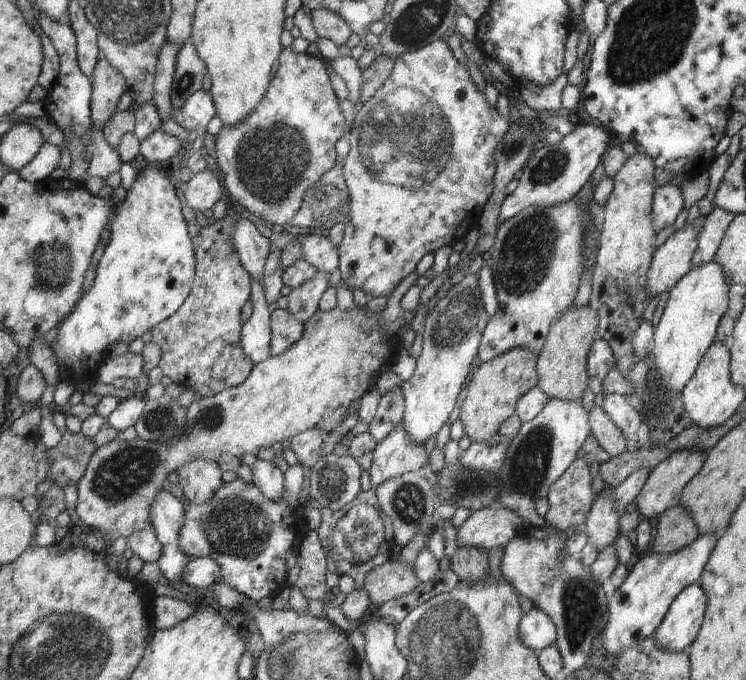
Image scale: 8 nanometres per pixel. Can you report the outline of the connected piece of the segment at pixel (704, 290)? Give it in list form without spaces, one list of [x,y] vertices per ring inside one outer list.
[[[714,260],[692,268],[670,290],[664,314],[654,328],[649,352],[652,370],[656,372],[656,380],[660,380],[660,388],[664,388],[664,392],[682,394],[696,373],[700,360],[703,360],[708,348],[715,342],[718,324],[728,310],[728,290],[724,272]]]

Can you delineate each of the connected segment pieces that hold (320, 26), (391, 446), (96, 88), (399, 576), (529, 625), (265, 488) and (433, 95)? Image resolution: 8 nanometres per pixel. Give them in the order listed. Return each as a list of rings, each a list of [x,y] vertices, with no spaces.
[[[318,8],[310,12],[312,25],[318,37],[332,40],[337,46],[346,45],[353,33],[340,16],[326,8]]]
[[[402,423],[377,444],[372,454],[374,460],[369,470],[372,489],[390,478],[398,478],[408,472],[421,472],[428,463],[425,446],[412,442]]]
[[[101,56],[92,76],[90,102],[92,127],[103,130],[106,122],[116,113],[118,102],[126,90],[124,76]]]
[[[389,560],[370,567],[366,572],[362,591],[371,598],[375,608],[389,600],[410,594],[418,584],[416,574],[410,566]]]
[[[537,607],[523,614],[518,624],[518,636],[520,642],[535,653],[551,646],[557,640],[556,628],[550,616],[546,616]]]
[[[256,460],[252,466],[253,484],[268,498],[278,502],[285,494],[284,474],[273,462]]]
[[[445,39],[430,42],[420,50],[408,52],[395,61],[392,73],[388,76],[388,80],[382,84],[382,88],[374,94],[373,102],[366,102],[356,112],[354,124],[352,124],[351,131],[347,137],[351,141],[350,152],[343,159],[344,180],[346,180],[350,198],[350,222],[346,225],[344,239],[337,250],[339,268],[342,283],[350,290],[359,289],[365,292],[369,300],[377,297],[386,297],[388,300],[392,290],[406,276],[416,272],[417,264],[426,254],[435,253],[440,248],[444,248],[444,246],[453,246],[455,243],[463,241],[470,230],[478,226],[478,220],[480,220],[484,206],[490,199],[494,188],[493,179],[497,166],[494,152],[496,152],[498,142],[504,140],[510,124],[509,120],[504,118],[496,107],[492,108],[486,102],[484,91],[476,88],[476,84],[470,78],[469,70],[465,70],[464,66],[454,57]]]

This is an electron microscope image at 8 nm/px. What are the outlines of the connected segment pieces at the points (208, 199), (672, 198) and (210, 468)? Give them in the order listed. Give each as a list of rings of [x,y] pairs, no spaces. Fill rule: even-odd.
[[[214,167],[195,174],[186,184],[186,190],[184,190],[186,202],[184,204],[195,212],[212,209],[214,204],[221,201],[222,187],[222,181]]]
[[[671,182],[665,186],[656,187],[651,211],[652,226],[656,234],[672,226],[683,208],[684,200],[679,186],[674,186]]]
[[[198,458],[182,464],[177,474],[178,485],[184,491],[185,502],[194,506],[210,502],[212,494],[224,486],[220,468],[206,458]]]

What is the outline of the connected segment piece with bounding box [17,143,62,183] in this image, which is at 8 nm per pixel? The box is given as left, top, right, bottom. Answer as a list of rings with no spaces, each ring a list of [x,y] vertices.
[[[45,143],[36,158],[17,172],[18,176],[30,183],[40,183],[51,177],[52,172],[59,168],[60,156],[62,156],[62,150],[58,146]]]

